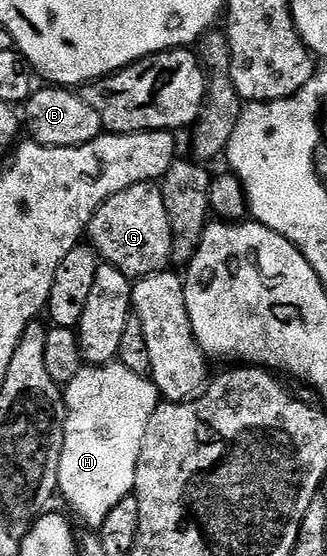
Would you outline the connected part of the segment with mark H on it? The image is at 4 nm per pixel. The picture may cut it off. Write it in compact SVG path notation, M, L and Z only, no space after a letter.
M111 362L101 366L86 366L64 388L66 401L66 433L64 450L60 454L58 492L70 503L70 508L87 524L87 529L101 529L104 518L119 502L134 491L136 466L148 430L148 418L158 408L158 387L146 376L128 370L123 364Z

